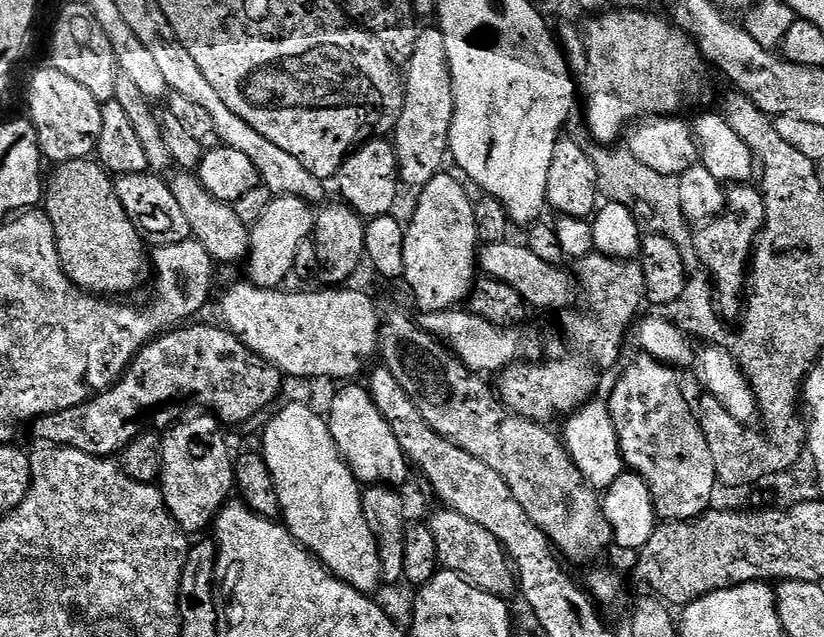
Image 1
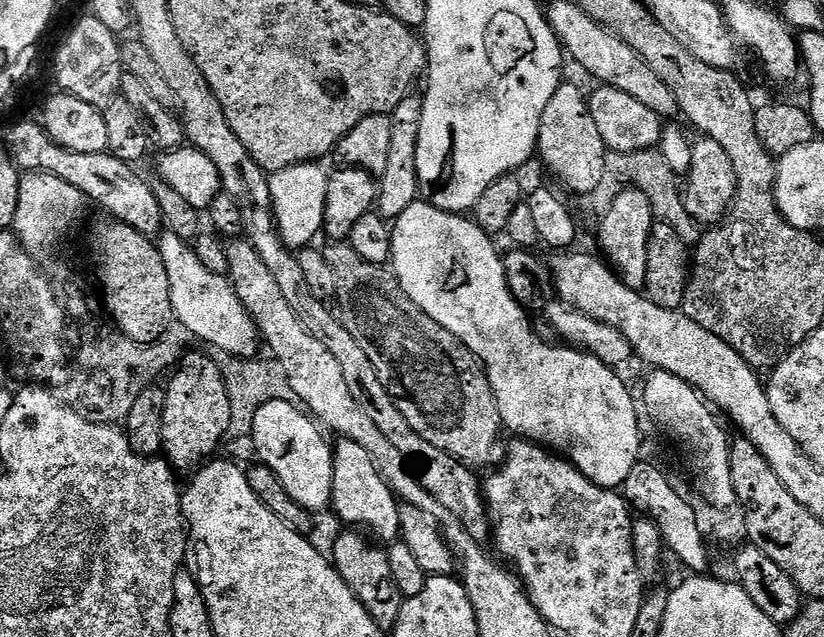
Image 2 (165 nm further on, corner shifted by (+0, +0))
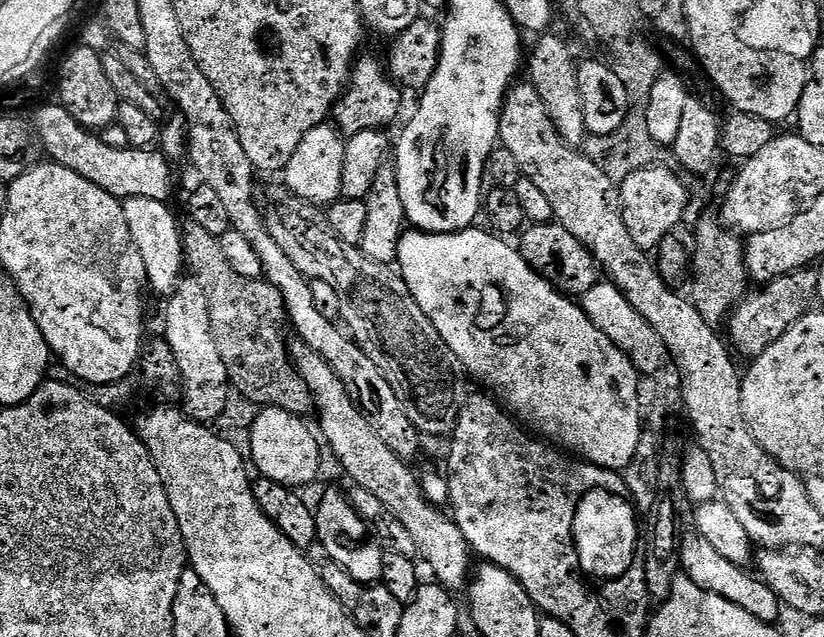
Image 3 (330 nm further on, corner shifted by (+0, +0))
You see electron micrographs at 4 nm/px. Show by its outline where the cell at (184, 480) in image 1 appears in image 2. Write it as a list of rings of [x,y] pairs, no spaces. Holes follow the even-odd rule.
[[[192,350],[182,356],[178,369],[170,384],[166,386],[163,412],[163,453],[168,462],[175,469],[199,467],[207,461],[213,452],[226,438],[226,432],[230,424],[232,410],[230,410],[230,398],[227,392],[221,370],[210,360],[204,352]]]

